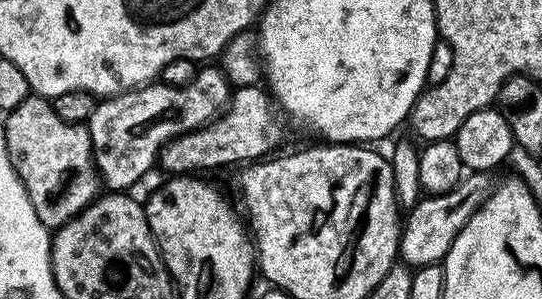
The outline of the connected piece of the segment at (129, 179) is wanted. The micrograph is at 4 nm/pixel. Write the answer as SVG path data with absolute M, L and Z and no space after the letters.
M205 64L198 69L197 76L185 86L169 86L160 80L135 90L125 90L98 101L95 112L89 117L89 135L93 141L93 153L101 181L110 191L125 192L133 186L158 161L161 150L175 136L198 130L229 105L231 87L225 79L225 71L217 64Z

